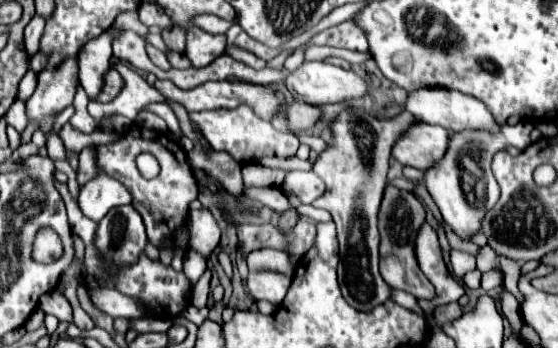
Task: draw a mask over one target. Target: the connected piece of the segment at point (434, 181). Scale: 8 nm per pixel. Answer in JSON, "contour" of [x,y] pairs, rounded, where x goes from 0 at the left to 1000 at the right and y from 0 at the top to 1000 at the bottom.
{"contour":[[[937,342],[927,359],[901,353],[891,382],[858,376],[858,371],[833,371],[808,382],[797,445],[787,457],[780,480],[762,486],[758,514],[769,560],[790,601],[794,629],[815,658],[815,670],[826,687],[837,687],[844,670],[855,670],[862,652],[862,624],[869,624],[869,612],[884,601],[884,589],[891,583],[894,532],[880,491],[884,445],[919,417],[927,417],[927,428],[937,434],[952,411],[948,399],[952,376],[955,376],[955,353]]]}

